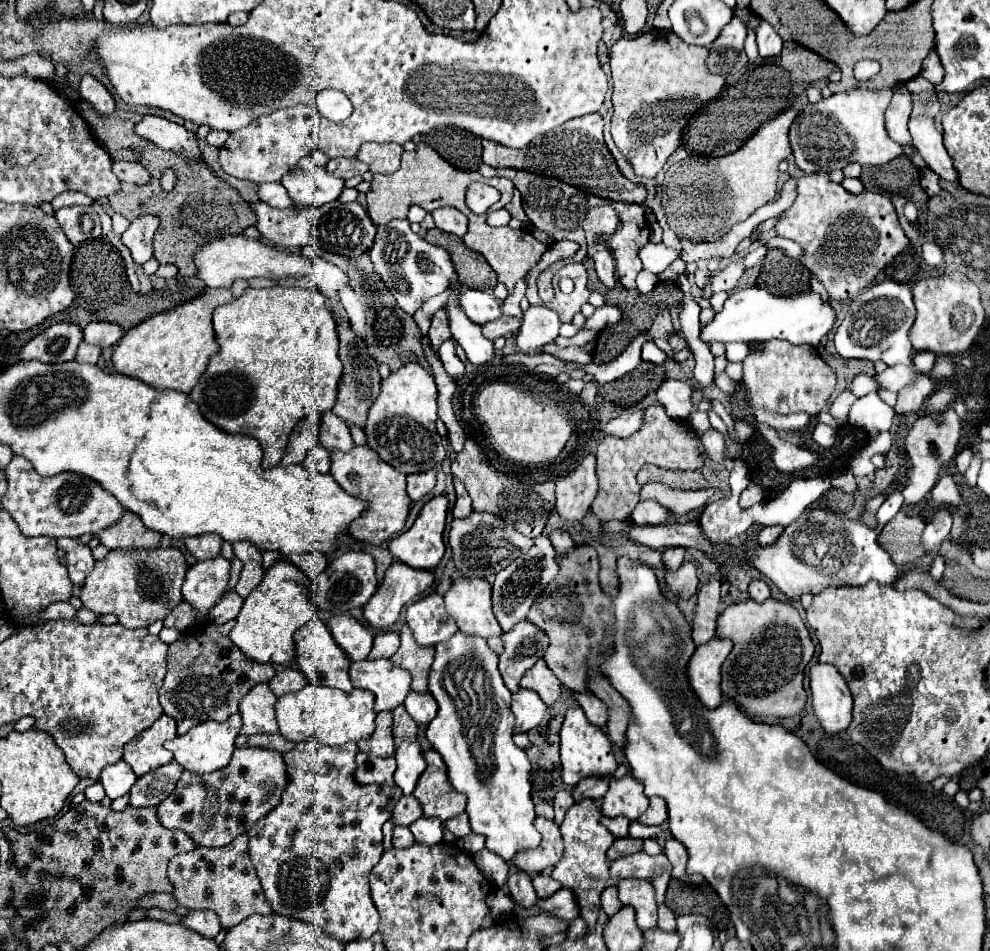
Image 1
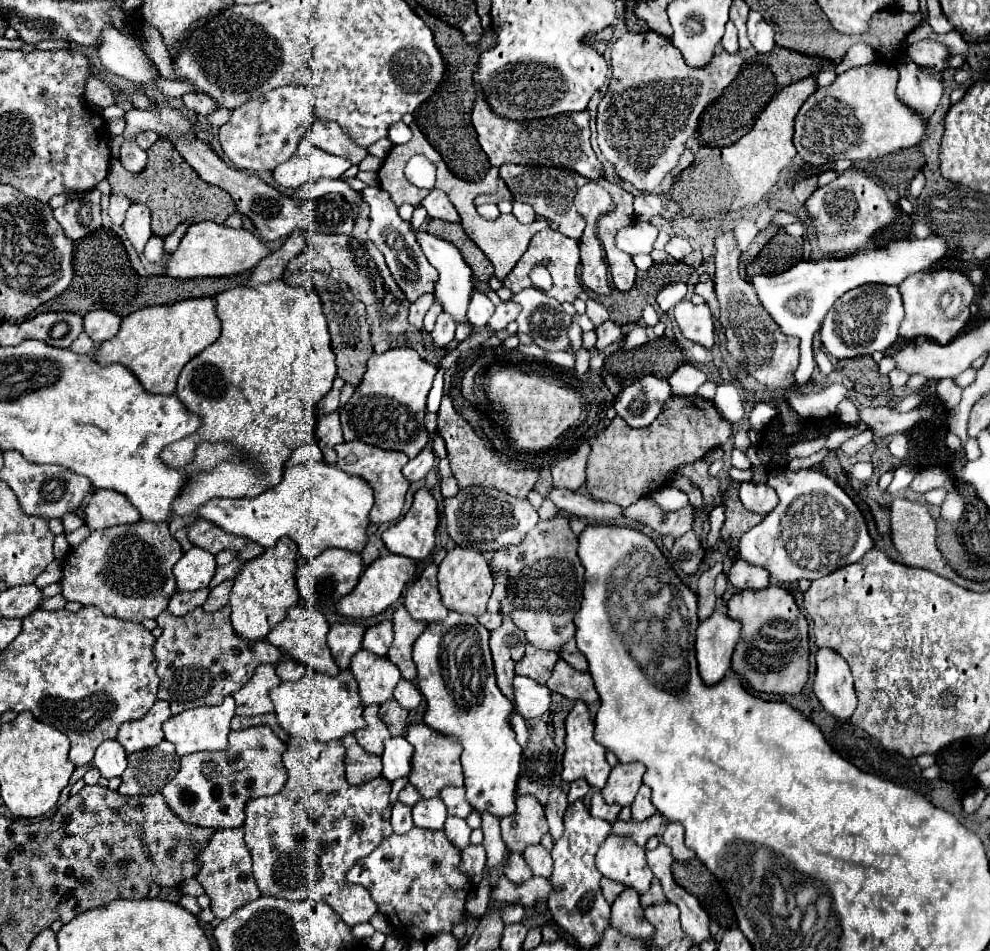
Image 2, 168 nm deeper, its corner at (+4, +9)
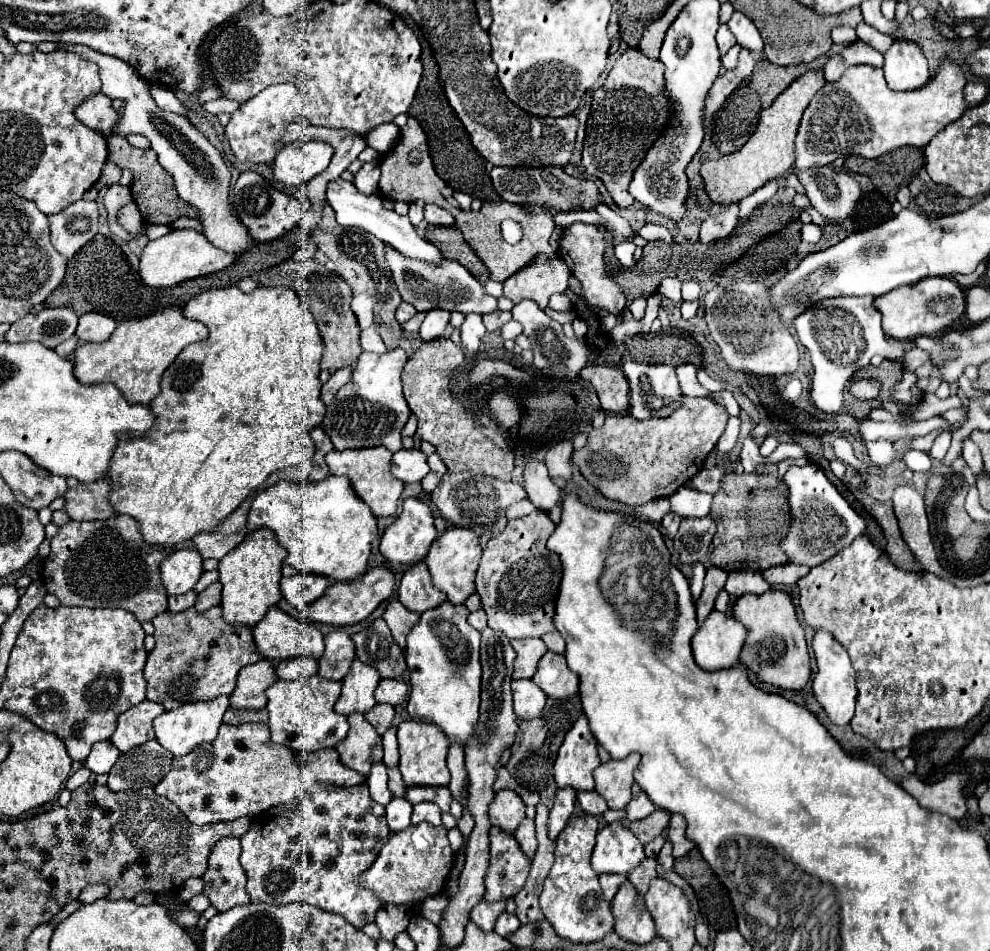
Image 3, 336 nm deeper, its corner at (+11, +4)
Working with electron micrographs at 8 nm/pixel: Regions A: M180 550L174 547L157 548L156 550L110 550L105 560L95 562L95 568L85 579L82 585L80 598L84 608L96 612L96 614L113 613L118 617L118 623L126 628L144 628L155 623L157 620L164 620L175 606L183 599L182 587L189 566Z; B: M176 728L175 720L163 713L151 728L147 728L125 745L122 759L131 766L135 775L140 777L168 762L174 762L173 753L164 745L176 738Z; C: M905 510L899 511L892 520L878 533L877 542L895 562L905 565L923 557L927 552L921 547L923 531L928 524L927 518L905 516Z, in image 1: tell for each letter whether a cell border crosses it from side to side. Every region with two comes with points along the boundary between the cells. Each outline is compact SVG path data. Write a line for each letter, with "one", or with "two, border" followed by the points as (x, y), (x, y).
A: one
B: one
C: one

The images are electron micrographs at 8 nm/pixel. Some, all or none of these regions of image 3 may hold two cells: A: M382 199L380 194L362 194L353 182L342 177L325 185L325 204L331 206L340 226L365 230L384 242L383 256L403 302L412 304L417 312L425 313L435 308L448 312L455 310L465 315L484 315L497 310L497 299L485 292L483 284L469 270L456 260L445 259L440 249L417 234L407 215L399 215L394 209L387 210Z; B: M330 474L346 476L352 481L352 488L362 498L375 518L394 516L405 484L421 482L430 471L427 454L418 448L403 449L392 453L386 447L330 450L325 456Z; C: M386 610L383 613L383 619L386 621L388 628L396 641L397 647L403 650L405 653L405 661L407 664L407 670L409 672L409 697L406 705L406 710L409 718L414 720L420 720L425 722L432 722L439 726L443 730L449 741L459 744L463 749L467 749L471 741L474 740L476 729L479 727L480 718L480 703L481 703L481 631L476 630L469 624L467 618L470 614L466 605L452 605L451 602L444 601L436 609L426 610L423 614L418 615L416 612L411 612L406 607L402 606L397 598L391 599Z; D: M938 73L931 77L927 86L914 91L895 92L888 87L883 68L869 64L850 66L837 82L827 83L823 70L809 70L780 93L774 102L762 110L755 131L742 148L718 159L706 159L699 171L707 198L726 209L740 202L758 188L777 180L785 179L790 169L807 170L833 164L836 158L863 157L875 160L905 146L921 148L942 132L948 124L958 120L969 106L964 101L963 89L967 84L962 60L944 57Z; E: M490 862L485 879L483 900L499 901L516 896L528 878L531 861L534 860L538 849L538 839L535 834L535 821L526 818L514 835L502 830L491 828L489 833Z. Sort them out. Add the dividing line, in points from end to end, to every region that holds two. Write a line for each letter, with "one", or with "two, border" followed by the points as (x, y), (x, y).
A: two, border (386, 246), (391, 245), (404, 256), (430, 265), (441, 264), (445, 259)
B: two, border (393, 453), (390, 471), (404, 484)
C: two, border (421, 615), (407, 634), (404, 652)
D: two, border (827, 83), (809, 100), (802, 112), (793, 142), (795, 166)
E: two, border (514, 835), (513, 838), (519, 848), (530, 861)

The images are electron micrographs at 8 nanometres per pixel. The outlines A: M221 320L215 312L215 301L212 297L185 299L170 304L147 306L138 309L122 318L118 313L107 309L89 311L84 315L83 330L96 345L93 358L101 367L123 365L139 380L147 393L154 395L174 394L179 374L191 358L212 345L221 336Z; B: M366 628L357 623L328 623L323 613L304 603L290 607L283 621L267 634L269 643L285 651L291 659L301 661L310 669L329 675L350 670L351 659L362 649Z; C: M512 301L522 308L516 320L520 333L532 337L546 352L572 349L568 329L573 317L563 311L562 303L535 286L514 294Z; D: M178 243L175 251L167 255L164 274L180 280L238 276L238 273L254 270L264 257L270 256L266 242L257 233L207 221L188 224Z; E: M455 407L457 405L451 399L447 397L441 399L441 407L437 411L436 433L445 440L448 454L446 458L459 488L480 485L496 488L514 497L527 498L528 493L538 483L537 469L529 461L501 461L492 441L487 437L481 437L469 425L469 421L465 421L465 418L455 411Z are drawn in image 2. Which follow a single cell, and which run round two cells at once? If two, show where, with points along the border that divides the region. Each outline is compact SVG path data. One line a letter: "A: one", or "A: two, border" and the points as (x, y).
A: two, border (122, 318), (116, 333), (111, 338), (103, 340), (96, 345)
B: two, border (330, 625), (326, 634), (326, 644), (330, 656), (340, 671)
C: one
D: one
E: one

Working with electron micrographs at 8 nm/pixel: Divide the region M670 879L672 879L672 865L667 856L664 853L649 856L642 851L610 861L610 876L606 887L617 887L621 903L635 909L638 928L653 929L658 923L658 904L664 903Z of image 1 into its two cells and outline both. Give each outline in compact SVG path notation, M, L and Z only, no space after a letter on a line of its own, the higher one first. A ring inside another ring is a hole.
M638 852L610 861L610 876L606 887L616 887L620 880L636 878L647 880L654 888L658 904L664 903L668 881L672 879L672 865L664 853L649 856L646 852Z
M625 878L616 887L621 903L635 909L638 928L644 930L657 927L658 902L650 882Z

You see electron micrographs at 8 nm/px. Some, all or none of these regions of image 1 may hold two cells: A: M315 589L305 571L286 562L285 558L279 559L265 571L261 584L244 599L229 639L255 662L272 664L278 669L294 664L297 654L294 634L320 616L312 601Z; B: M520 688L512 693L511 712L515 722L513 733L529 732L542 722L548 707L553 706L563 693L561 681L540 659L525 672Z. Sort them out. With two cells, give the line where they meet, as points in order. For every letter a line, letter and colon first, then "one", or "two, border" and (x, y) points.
A: one
B: two, border (520, 687), (532, 689), (548, 706)

